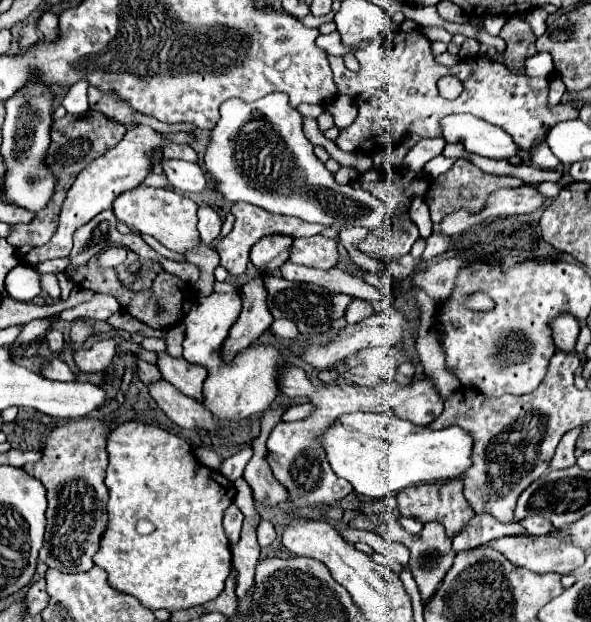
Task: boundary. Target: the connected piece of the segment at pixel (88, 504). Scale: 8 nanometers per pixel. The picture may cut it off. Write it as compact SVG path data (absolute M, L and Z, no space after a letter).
M82 418L82 420L66 422L64 426L58 426L48 434L42 460L36 464L24 466L24 470L30 476L38 478L48 490L48 510L46 510L48 526L46 526L46 534L44 534L44 546L40 550L40 560L44 560L48 564L48 568L68 572L68 574L80 574L94 566L92 556L98 550L100 538L102 538L102 534L106 530L106 522L108 522L108 518L106 518L108 490L104 484L104 472L108 466L106 440L108 440L110 432L112 432L112 426L100 418Z

